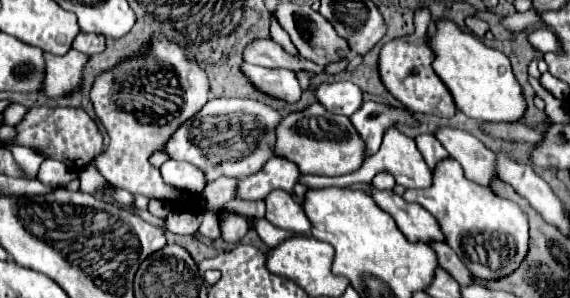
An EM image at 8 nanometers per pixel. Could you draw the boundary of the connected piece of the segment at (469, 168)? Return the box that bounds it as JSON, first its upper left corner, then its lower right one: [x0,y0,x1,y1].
[434,128,496,186]

